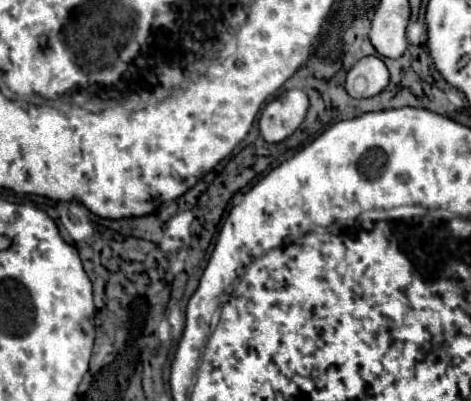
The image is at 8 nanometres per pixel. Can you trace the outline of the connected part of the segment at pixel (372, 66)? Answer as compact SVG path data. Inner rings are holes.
M377 56L361 58L349 72L345 88L353 98L371 98L389 84L389 70Z

